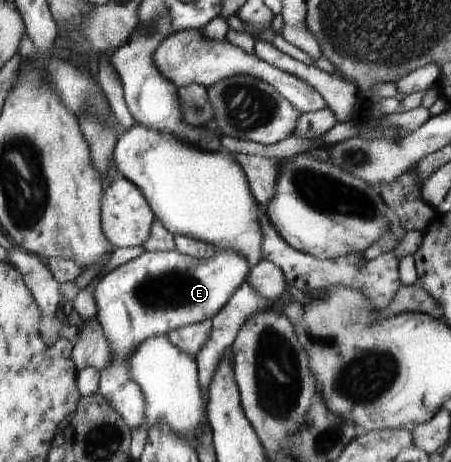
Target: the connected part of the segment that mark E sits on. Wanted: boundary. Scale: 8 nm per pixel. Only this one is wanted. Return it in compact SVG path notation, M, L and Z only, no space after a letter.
M234 250L216 251L214 258L197 259L176 251L144 251L135 259L114 268L108 273L101 273L94 281L94 300L96 300L96 314L104 338L108 340L112 350L110 364L99 374L99 393L108 401L108 404L116 410L124 424L130 430L144 428L146 418L144 410L147 410L144 402L144 394L136 386L136 382L128 374L128 360L132 352L152 336L164 336L170 330L176 330L182 326L196 324L210 320L216 313L220 312L226 302L230 300L235 290L247 282L250 264L244 256L240 256Z

